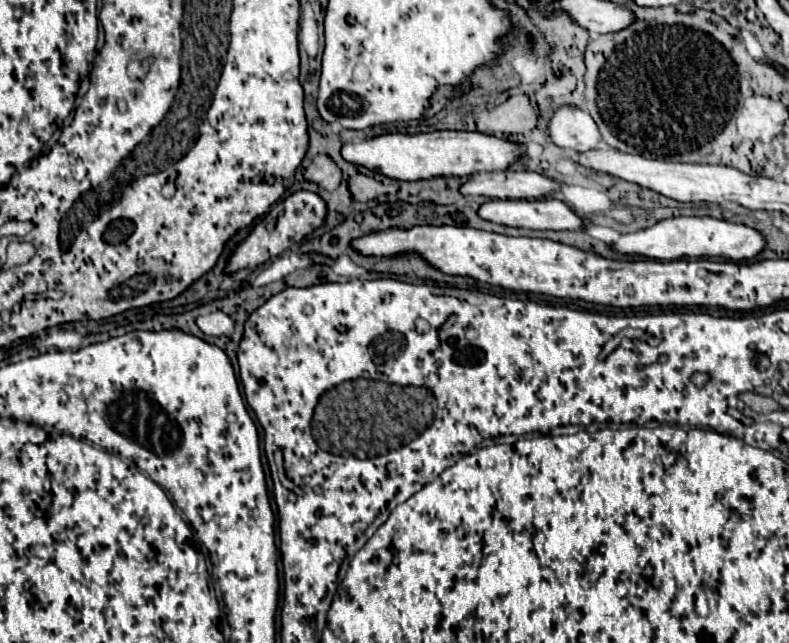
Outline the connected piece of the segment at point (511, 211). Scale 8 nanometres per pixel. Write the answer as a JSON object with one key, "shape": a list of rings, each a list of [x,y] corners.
{"shape":[[[488,200],[478,208],[478,216],[496,224],[528,230],[578,230],[584,222],[564,202],[544,200]]]}

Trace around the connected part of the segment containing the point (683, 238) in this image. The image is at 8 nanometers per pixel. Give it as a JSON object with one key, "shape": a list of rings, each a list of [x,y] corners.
{"shape":[[[676,216],[670,220],[662,220],[650,228],[644,228],[632,234],[622,234],[610,246],[624,256],[644,256],[654,260],[678,260],[678,258],[702,258],[702,256],[750,260],[766,246],[766,242],[758,230],[748,228],[744,224],[734,224],[734,222],[718,220],[710,216],[700,216],[700,218]]]}

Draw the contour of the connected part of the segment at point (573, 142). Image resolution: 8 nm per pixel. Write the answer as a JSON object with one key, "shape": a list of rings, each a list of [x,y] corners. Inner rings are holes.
{"shape":[[[570,104],[554,110],[548,122],[548,136],[564,150],[590,150],[590,146],[598,146],[598,142],[602,142],[598,126],[590,114]]]}

